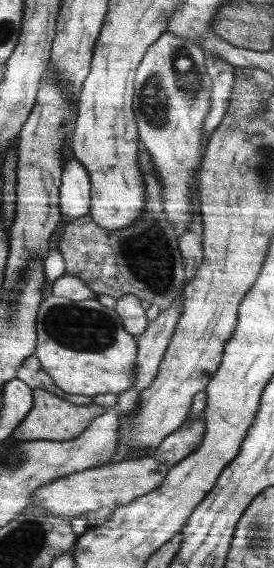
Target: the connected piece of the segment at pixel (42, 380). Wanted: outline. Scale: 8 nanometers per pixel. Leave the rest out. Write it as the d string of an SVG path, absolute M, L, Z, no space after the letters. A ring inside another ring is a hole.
M34 355L24 361L17 369L17 378L25 381L32 389L40 388L64 398L66 401L73 402L74 405L92 404L92 397L89 395L74 395L60 389L55 381L41 367L41 361Z

